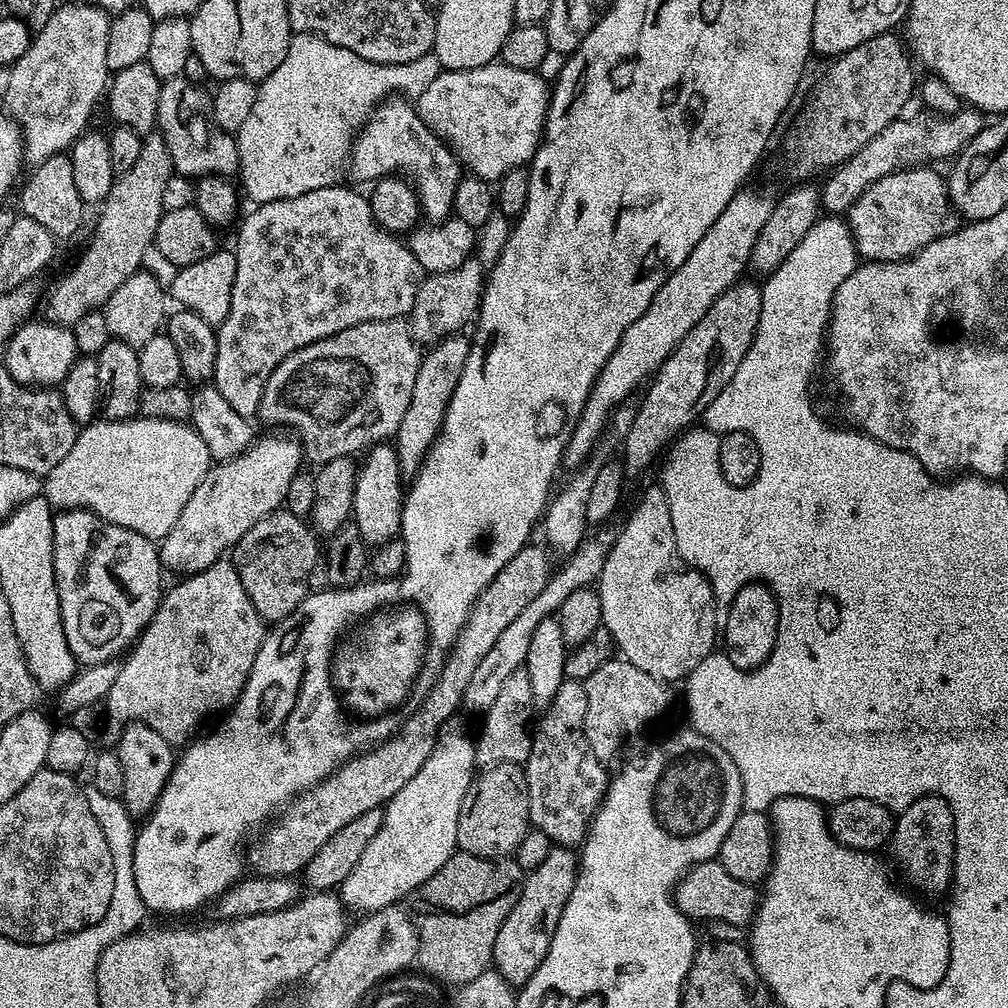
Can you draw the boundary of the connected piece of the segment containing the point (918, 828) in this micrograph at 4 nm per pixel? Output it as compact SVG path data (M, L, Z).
M924 796L914 802L905 812L895 817L896 828L892 831L890 849L898 867L904 871L904 876L913 884L911 887L917 893L925 892L928 896L936 896L939 892L949 891L956 863L956 817L952 808L941 796Z

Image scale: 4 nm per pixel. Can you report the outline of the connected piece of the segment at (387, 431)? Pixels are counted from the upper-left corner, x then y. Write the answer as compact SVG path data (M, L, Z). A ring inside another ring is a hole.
M407 319L375 320L350 326L350 330L342 330L330 338L322 338L318 342L310 342L310 346L294 350L294 354L278 362L262 390L259 419L277 424L280 427L277 429L295 433L303 455L307 459L309 456L313 465L319 466L343 456L355 457L373 444L395 437L406 415L406 406L410 406L410 394L414 390L414 378L418 378L421 355L421 345L413 336Z

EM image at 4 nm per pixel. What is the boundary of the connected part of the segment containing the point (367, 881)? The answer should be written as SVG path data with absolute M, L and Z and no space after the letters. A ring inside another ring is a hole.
M452 727L441 728L430 758L422 762L422 770L418 770L418 774L414 774L414 778L410 778L410 782L406 782L406 786L402 786L402 790L398 790L398 794L394 794L394 798L390 798L384 805L384 821L378 834L370 838L370 846L366 846L362 858L358 858L354 870L346 874L338 889L345 909L352 911L353 908L356 914L367 914L391 904L399 905L434 873L442 870L442 866L446 866L446 862L457 852L458 814L462 810L462 798L466 798L466 790L472 785L478 771L478 761L473 737L468 737L460 728Z

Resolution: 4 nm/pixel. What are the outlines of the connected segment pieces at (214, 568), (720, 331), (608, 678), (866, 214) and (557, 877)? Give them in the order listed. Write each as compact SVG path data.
M221 558L206 570L191 573L181 580L184 580L181 584L163 593L158 610L141 632L140 639L132 645L128 658L123 659L118 678L114 678L114 686L110 686L110 694L103 701L102 708L108 711L104 736L109 742L115 741L127 724L137 720L150 726L150 730L158 730L168 744L187 745L197 735L196 727L207 716L231 709L246 686L246 678L266 635L266 622L258 610L254 610L254 602L250 602L250 594L242 587L236 565L231 559Z
M744 278L730 285L723 294L716 297L710 310L702 314L702 322L698 322L698 326L694 326L694 330L690 330L690 334L682 338L682 342L668 355L664 365L656 371L654 379L647 385L648 393L645 394L644 401L638 404L634 426L630 426L630 434L626 434L622 445L622 467L625 477L642 475L651 466L660 450L679 437L695 421L692 420L695 416L696 419L703 417L706 406L710 406L710 402L714 402L714 398L722 394L724 387L732 383L742 358L746 358L746 350L752 345L752 336L756 333L762 314L762 287L748 279Z
M623 658L608 660L590 678L583 681L586 690L586 718L584 733L590 750L601 762L608 759L620 748L627 736L632 736L647 720L656 720L672 704L672 692L665 681L638 670L638 666L629 664Z
M930 166L897 169L874 182L849 208L846 219L857 253L873 263L908 259L960 226L960 218L952 211L949 202L947 181Z
M554 846L544 861L525 875L518 902L514 902L514 910L506 914L506 922L502 922L498 938L494 938L492 964L508 984L525 984L530 974L538 970L542 958L546 958L546 950L558 926L558 918L562 918L568 895L574 890L577 867L578 856L573 849Z

